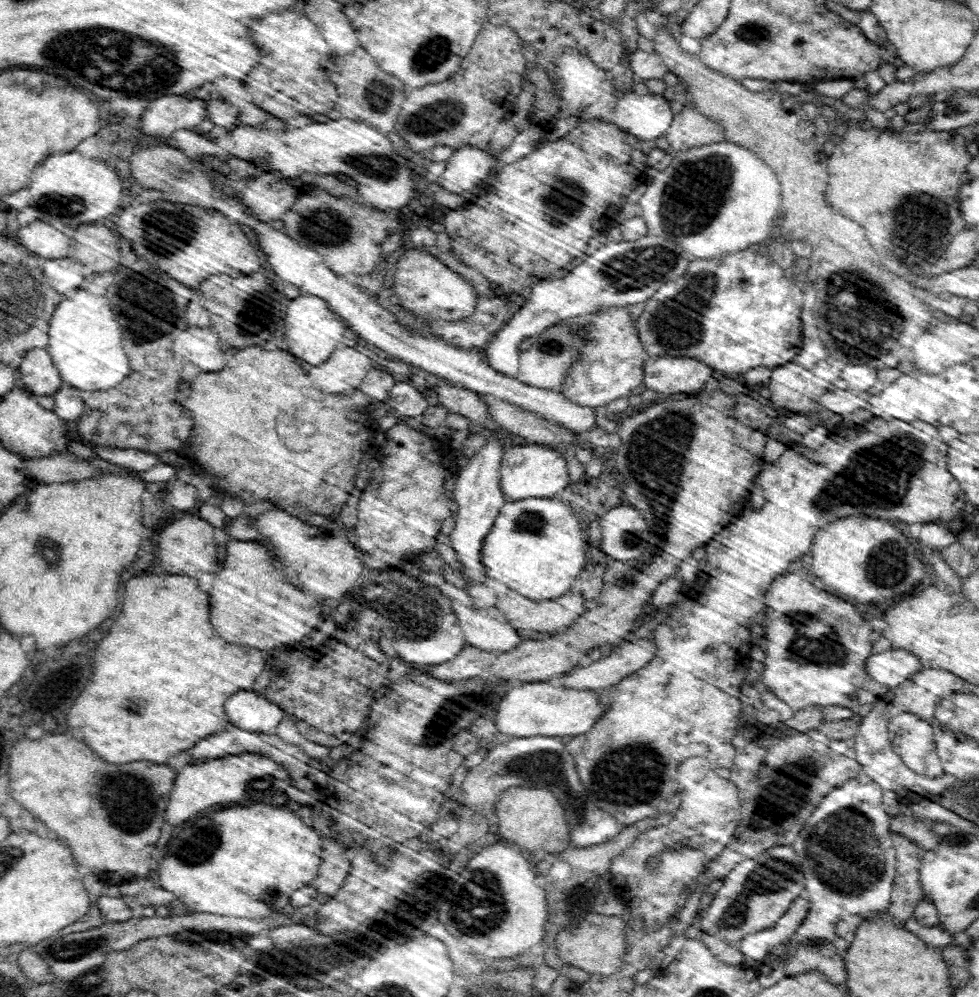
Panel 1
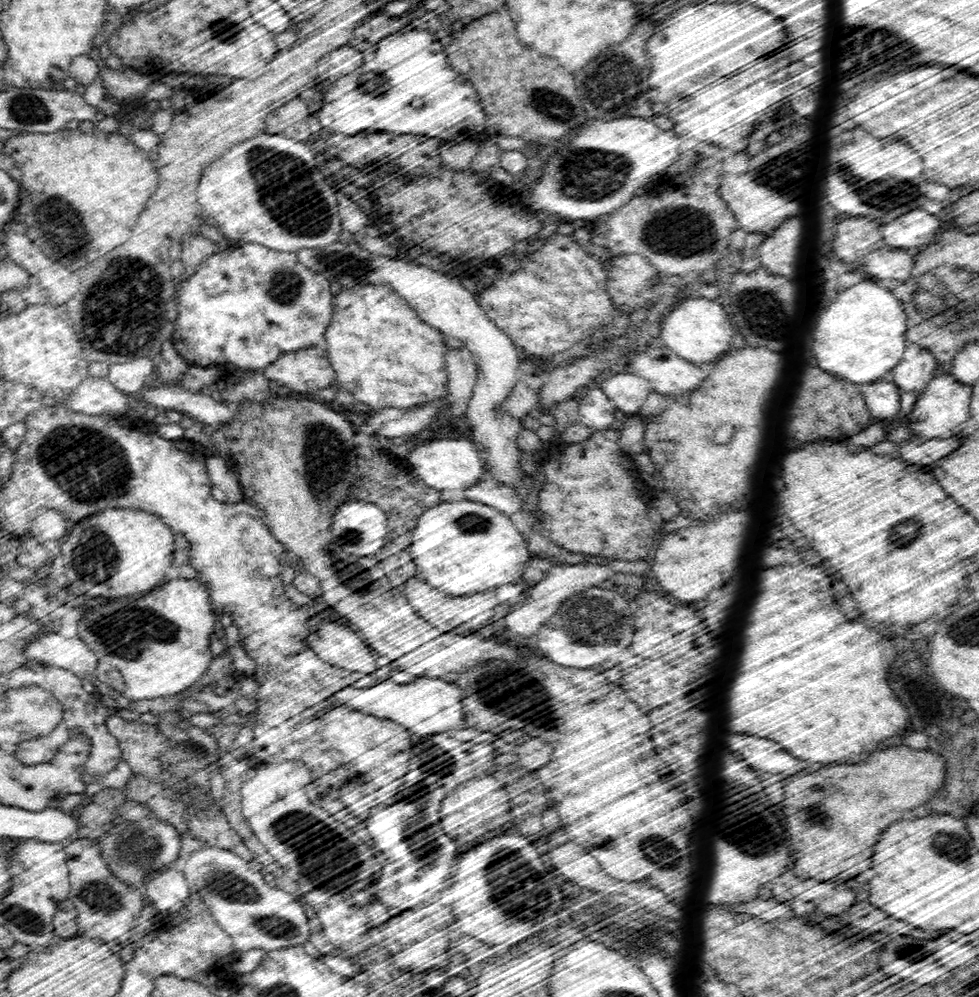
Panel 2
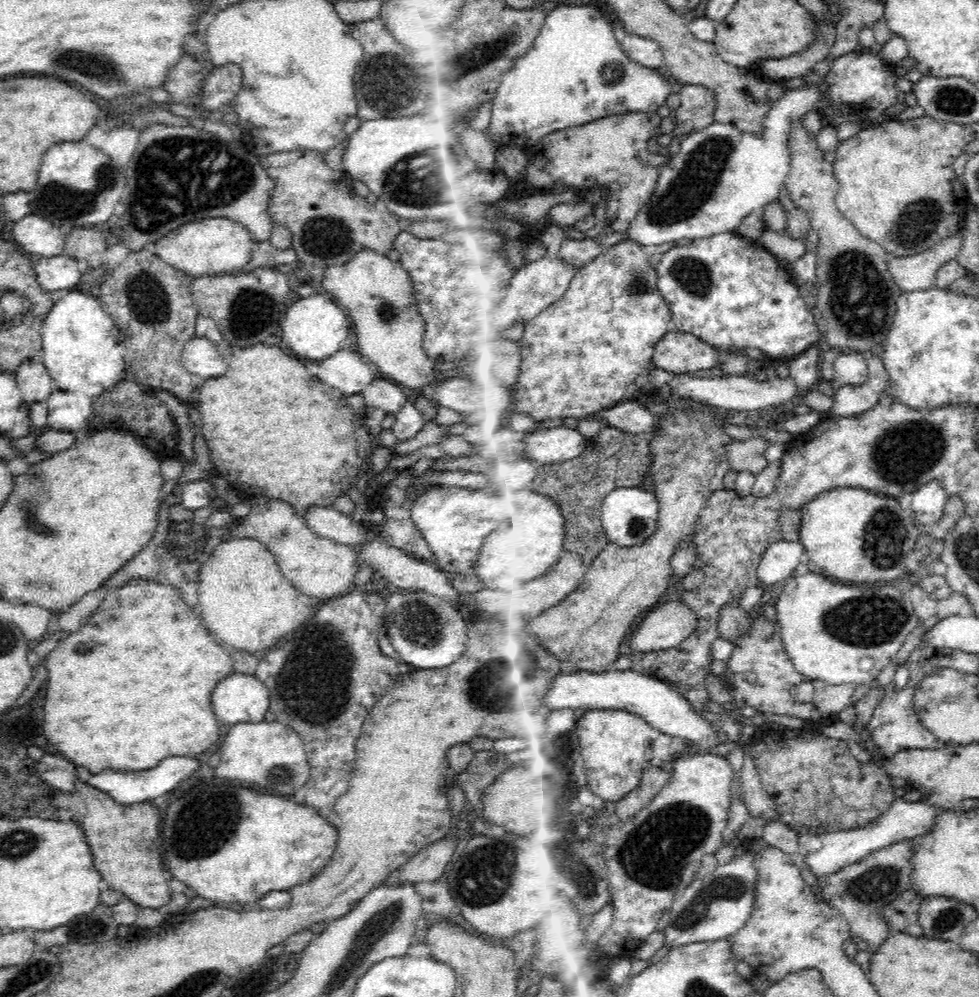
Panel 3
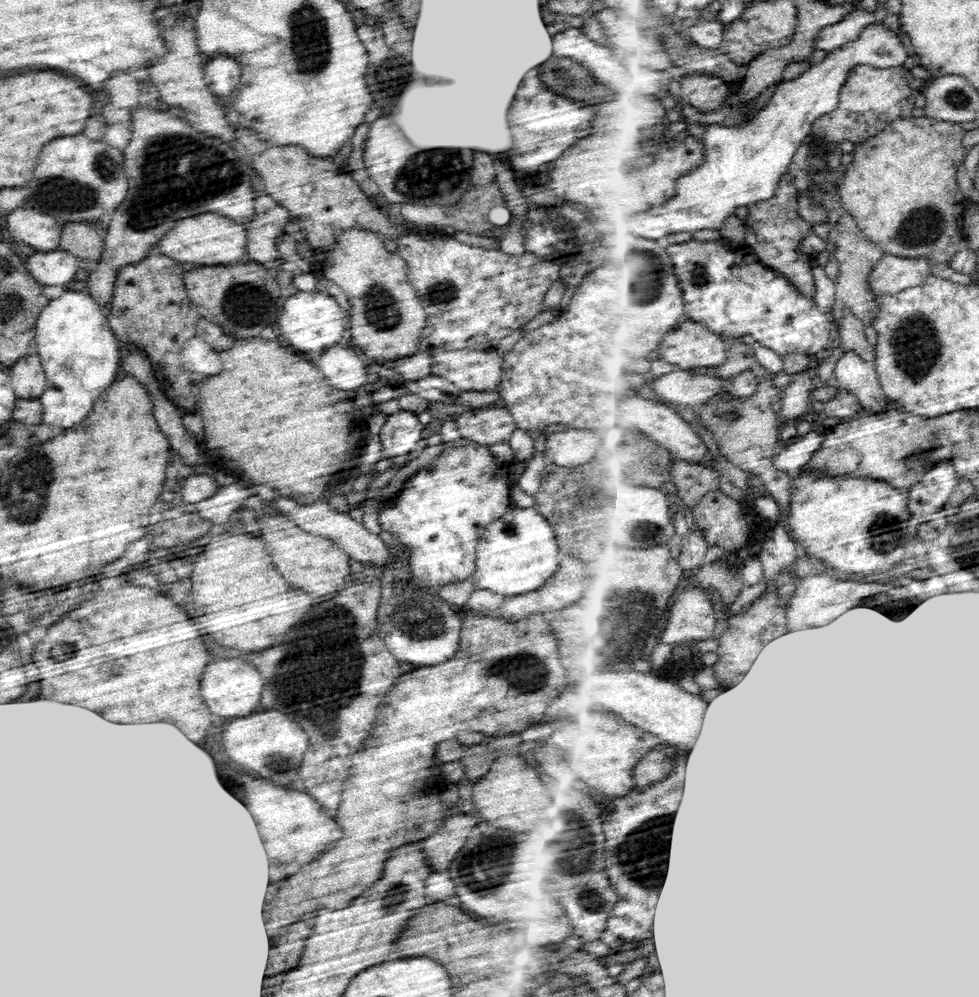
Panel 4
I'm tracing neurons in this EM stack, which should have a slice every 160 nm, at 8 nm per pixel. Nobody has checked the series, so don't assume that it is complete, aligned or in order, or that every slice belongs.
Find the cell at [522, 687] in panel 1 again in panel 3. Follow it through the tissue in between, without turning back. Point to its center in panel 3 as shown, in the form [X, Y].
[666, 710]

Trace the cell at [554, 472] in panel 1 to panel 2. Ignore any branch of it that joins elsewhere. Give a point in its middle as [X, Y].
[452, 465]

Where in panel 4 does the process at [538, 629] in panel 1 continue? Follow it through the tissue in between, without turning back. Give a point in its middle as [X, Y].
[563, 590]

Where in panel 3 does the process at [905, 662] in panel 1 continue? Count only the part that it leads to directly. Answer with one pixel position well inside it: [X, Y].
[972, 636]

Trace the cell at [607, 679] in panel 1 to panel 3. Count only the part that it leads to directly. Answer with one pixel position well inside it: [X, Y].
[665, 629]

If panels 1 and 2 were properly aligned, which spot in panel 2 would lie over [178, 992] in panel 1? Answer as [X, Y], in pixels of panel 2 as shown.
[774, 988]

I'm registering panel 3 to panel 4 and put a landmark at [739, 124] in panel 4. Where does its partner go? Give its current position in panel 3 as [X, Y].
[737, 123]

